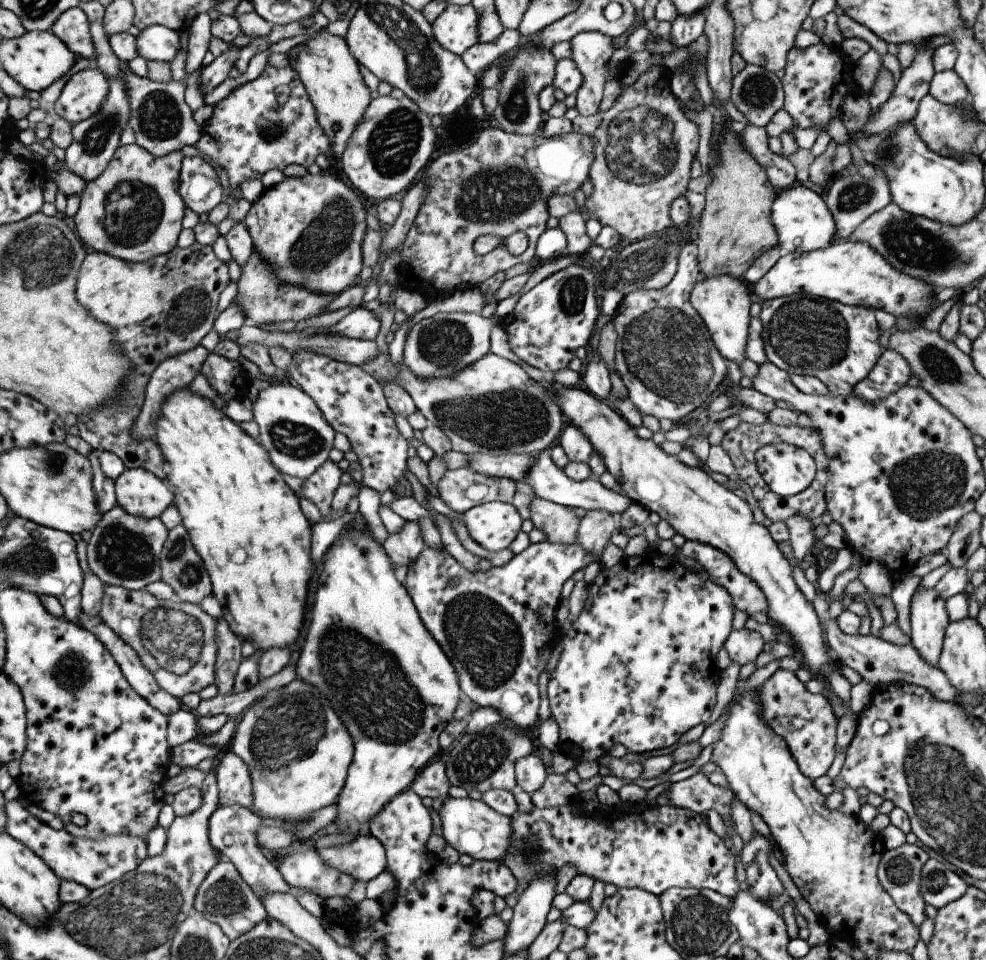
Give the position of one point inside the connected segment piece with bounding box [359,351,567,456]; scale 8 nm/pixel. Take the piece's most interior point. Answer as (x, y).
(493, 407)

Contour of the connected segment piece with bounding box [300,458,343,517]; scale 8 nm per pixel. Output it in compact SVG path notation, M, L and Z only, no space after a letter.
M329 458L307 478L302 488L300 495L312 500L324 517L331 512L330 502L334 498L334 492L340 486L342 473L337 463Z

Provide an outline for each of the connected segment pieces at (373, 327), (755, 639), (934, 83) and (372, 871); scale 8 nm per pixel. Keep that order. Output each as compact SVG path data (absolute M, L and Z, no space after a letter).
M358 307L343 317L335 326L325 329L331 333L363 341L374 341L380 332L380 318L374 312L364 307Z
M744 627L739 631L733 630L723 647L726 648L729 659L744 666L748 662L755 662L764 650L764 644L762 635L758 631L751 631Z
M954 69L935 72L929 84L929 94L944 104L958 105L969 94L964 81Z
M369 833L362 834L344 845L315 849L325 865L350 875L355 881L368 882L385 868L381 842Z

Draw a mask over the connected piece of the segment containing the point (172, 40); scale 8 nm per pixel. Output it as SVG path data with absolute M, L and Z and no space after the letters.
M164 25L146 27L135 37L137 54L146 60L171 63L180 46L178 31L170 30Z

